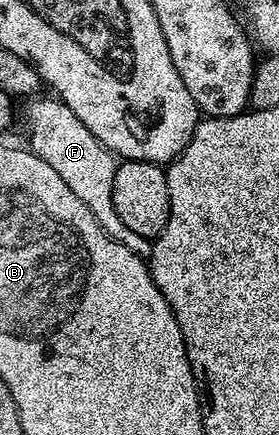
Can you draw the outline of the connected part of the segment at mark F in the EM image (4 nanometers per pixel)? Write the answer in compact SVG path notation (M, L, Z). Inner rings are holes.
M31 100L31 105L26 109L26 117L30 120L30 152L43 157L59 173L60 179L64 179L64 183L72 187L72 191L86 204L88 211L96 215L96 223L104 227L109 237L116 239L116 243L124 243L124 247L128 247L128 251L132 251L137 257L149 258L151 238L136 235L136 231L124 227L120 215L116 215L116 207L112 207L112 179L119 166L115 154L104 148L100 139L96 139L96 135L92 135L92 131L88 131L88 127L84 127L84 123L76 119L76 115L72 115L64 102L49 100Z

